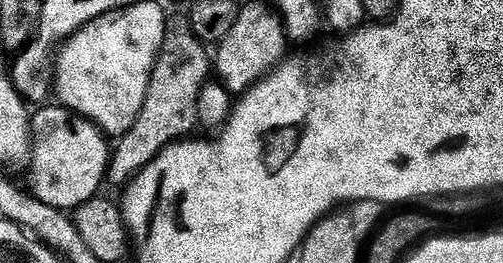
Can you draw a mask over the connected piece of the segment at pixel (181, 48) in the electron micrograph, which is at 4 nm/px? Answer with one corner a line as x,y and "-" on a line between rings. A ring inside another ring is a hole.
172,20
165,31
163,46
159,49
159,57
155,61
155,67
151,72
151,82
145,95
145,103
141,107
141,115
137,115
137,123
129,127
129,131
118,138
114,146
109,162
109,181
118,187
126,186
142,169
150,163
166,145
173,145
177,141
188,138
194,129
197,129
199,120
198,101
202,97
203,89
209,84
209,78
213,73
213,57
208,46
196,35
190,20

